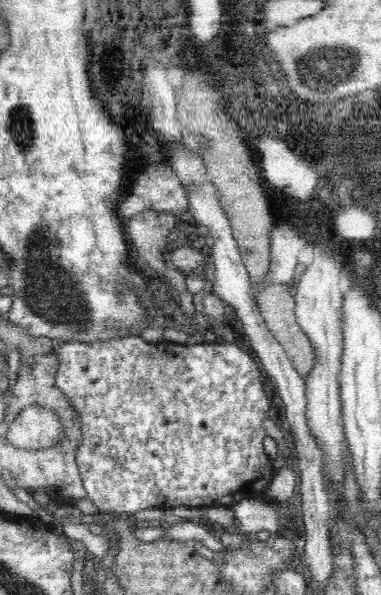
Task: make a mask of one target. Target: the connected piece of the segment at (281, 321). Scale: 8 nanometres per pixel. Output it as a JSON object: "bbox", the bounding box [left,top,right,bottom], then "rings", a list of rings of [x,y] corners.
{"bbox":[257,284,314,378],"rings":[[[287,284],[268,286],[257,297],[257,304],[261,309],[261,315],[263,315],[269,331],[274,334],[277,342],[284,348],[284,351],[286,351],[287,356],[290,358],[292,364],[294,364],[297,372],[303,378],[306,378],[308,371],[314,365],[314,348],[310,345],[308,336],[298,326],[295,316],[295,296],[293,291],[289,289],[289,285]]]}

